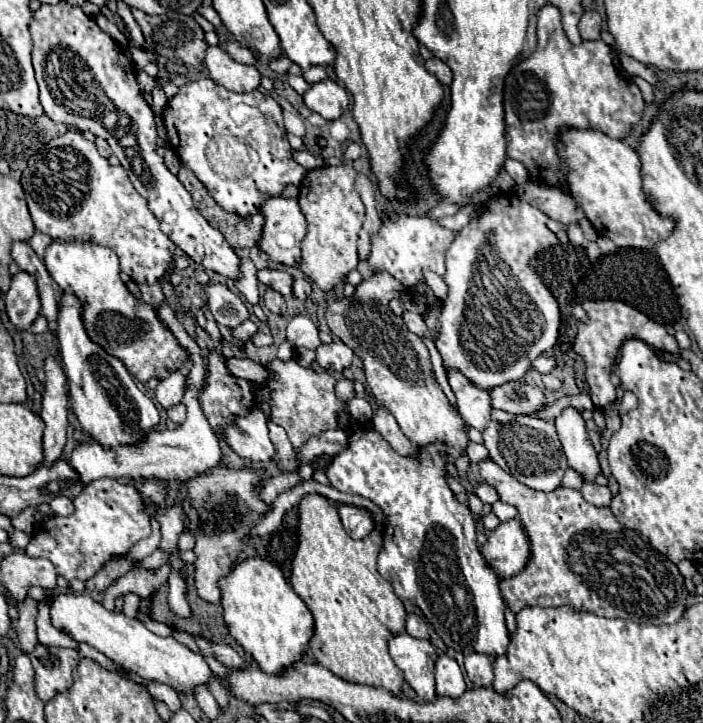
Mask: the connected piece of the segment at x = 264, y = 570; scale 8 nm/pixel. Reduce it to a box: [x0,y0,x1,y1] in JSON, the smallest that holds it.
[219,558,313,674]

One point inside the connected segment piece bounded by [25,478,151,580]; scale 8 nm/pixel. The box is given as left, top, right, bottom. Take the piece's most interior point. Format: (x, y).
(109, 518)

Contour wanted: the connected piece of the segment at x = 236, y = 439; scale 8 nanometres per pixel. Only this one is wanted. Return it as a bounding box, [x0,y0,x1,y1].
[225,408,275,462]

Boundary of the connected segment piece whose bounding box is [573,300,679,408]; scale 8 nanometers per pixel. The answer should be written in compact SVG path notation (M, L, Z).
M587 300L583 304L583 308L589 314L589 322L587 324L579 322L579 332L573 342L573 348L585 360L585 366L587 366L585 378L587 378L587 384L591 390L591 400L593 400L595 408L605 408L617 400L615 386L611 384L611 370L613 370L615 358L617 358L617 352L625 340L641 338L645 344L649 344L657 350L667 350L671 354L679 352L675 336L671 336L665 330L665 326L657 324L655 320L647 318L643 312L627 306L621 300Z

